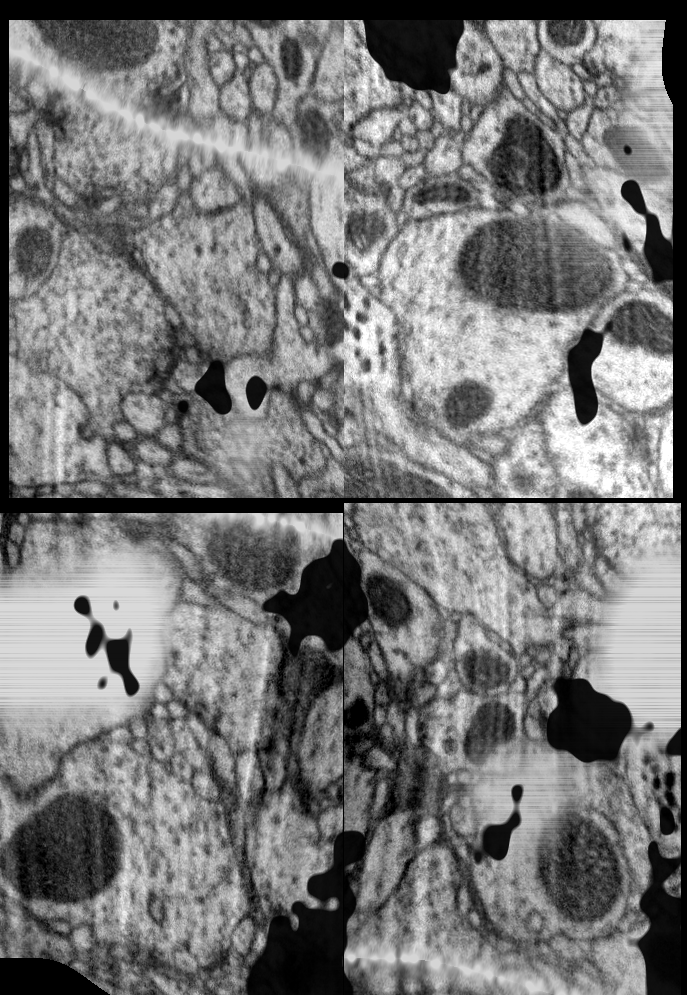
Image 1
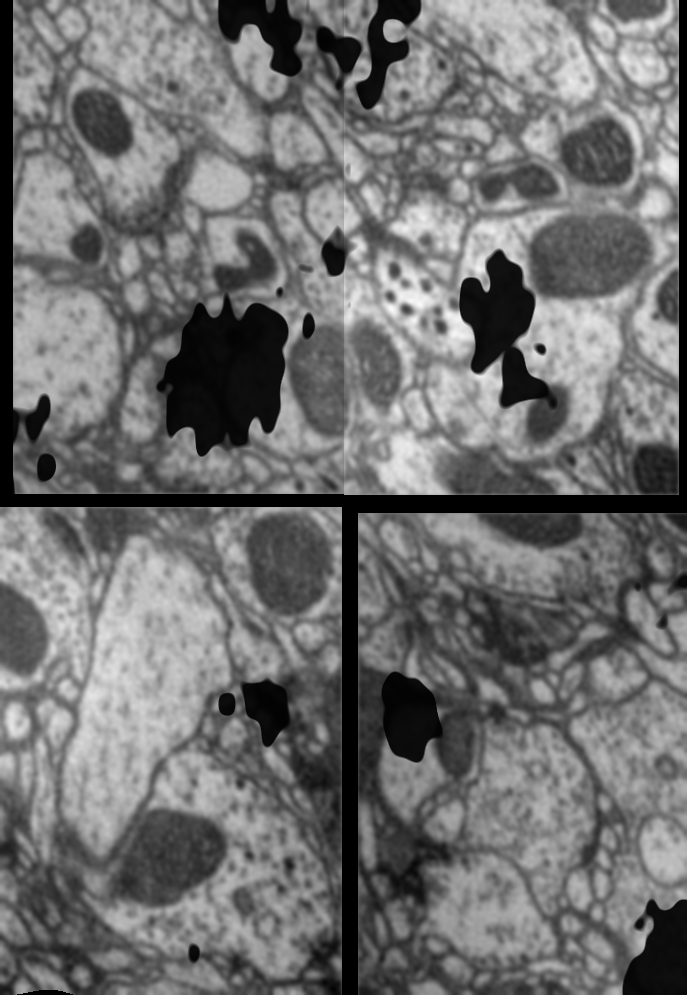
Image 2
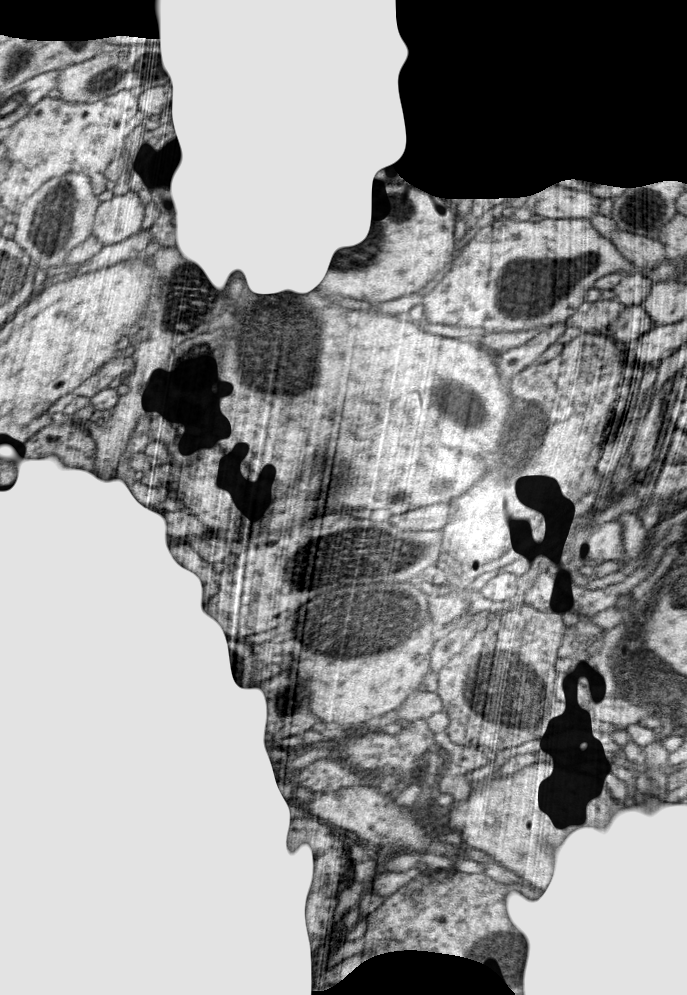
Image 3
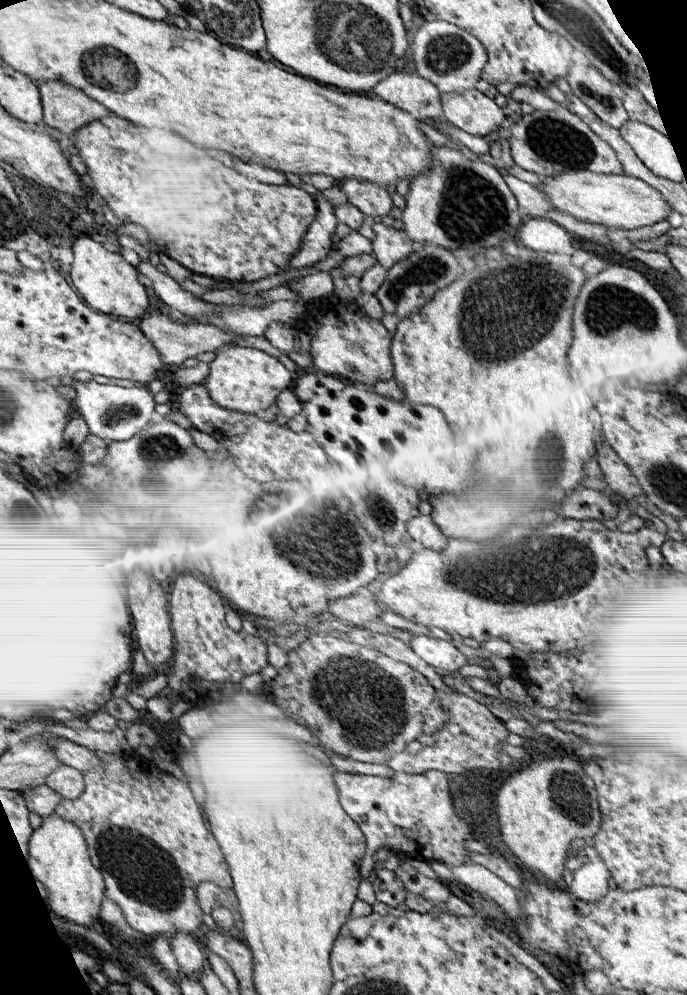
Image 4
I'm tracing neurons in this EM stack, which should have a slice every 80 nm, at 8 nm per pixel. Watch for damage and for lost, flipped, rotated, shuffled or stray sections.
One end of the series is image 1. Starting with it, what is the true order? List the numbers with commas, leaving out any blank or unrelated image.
1, 4, 2, 3

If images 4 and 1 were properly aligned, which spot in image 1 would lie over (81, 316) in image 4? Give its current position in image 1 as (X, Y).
(493, 559)

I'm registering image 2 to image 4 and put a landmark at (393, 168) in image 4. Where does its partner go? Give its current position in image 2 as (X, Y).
(540, 75)

